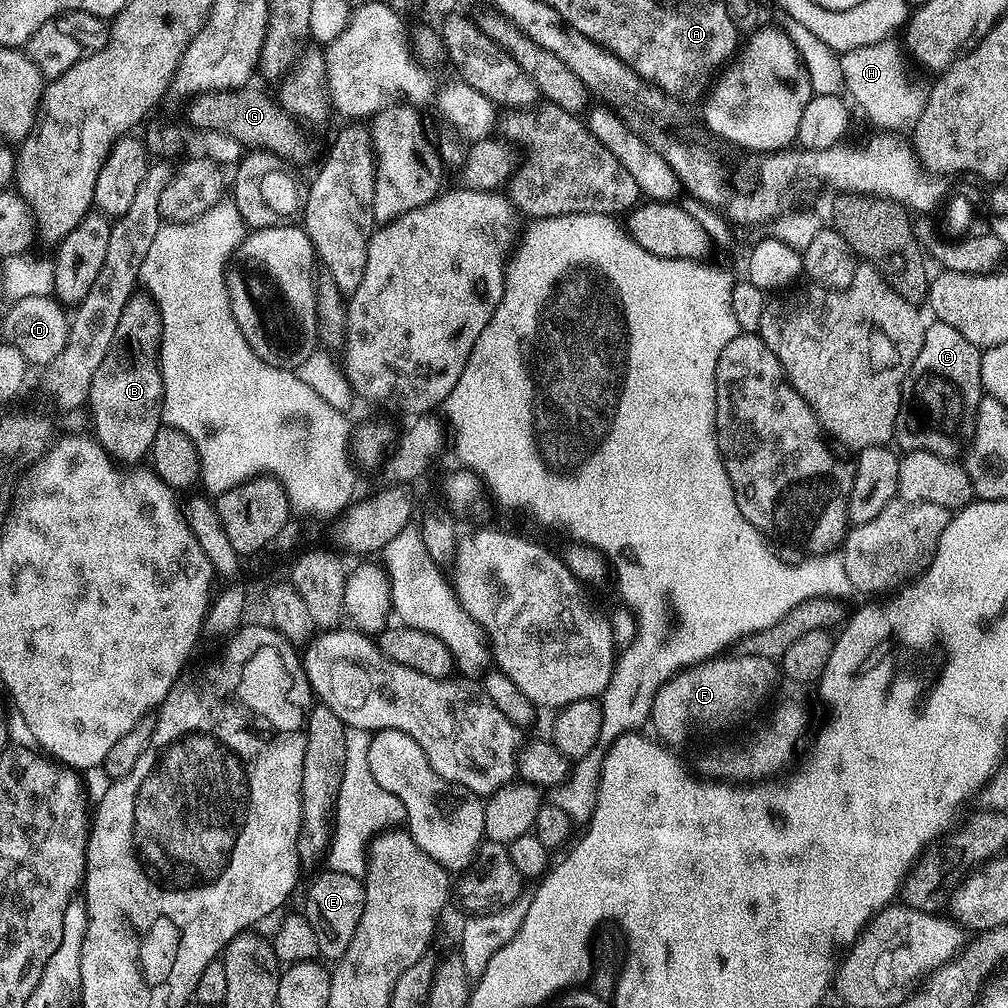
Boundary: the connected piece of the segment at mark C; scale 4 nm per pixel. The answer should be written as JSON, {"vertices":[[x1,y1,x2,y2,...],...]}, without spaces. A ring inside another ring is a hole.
{"vertices":[[933,319,924,329,922,350,904,380,894,444,904,452,929,452,956,458,967,449,976,425,978,402,986,395,982,386,981,349,966,342,954,326]]}

